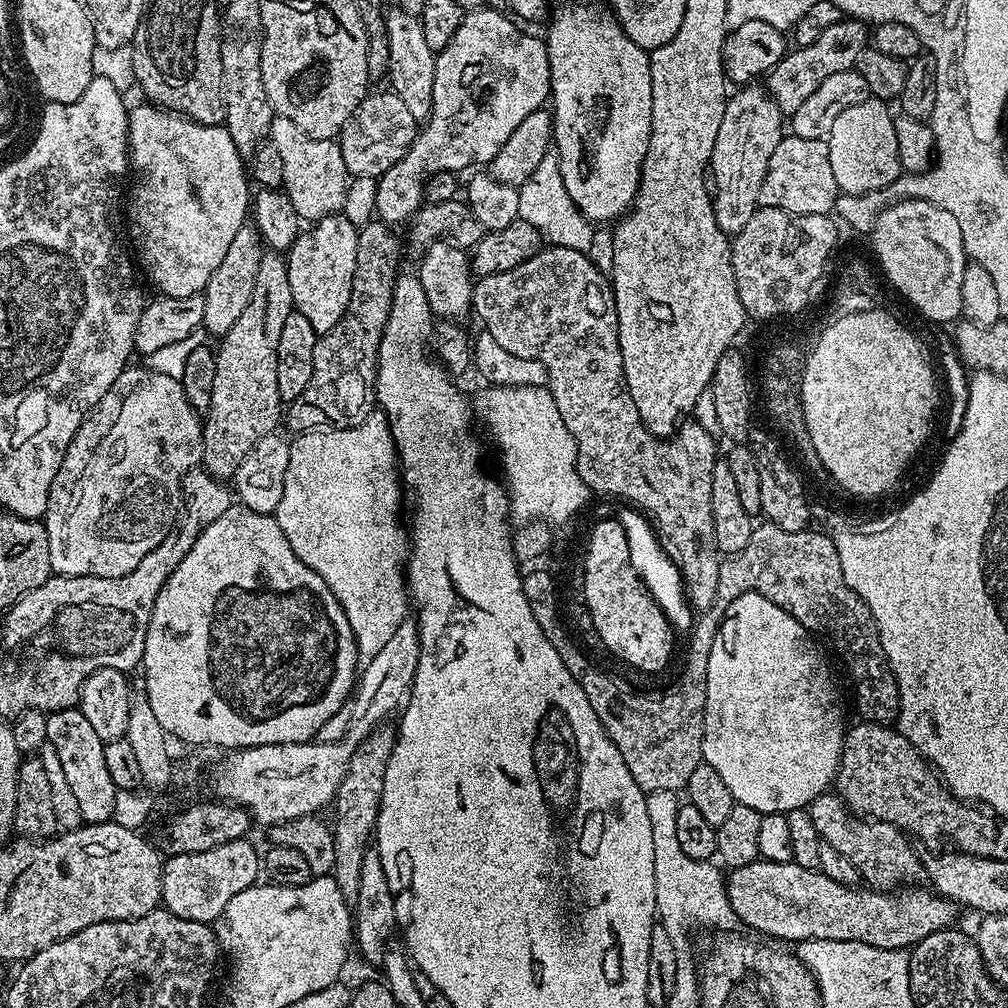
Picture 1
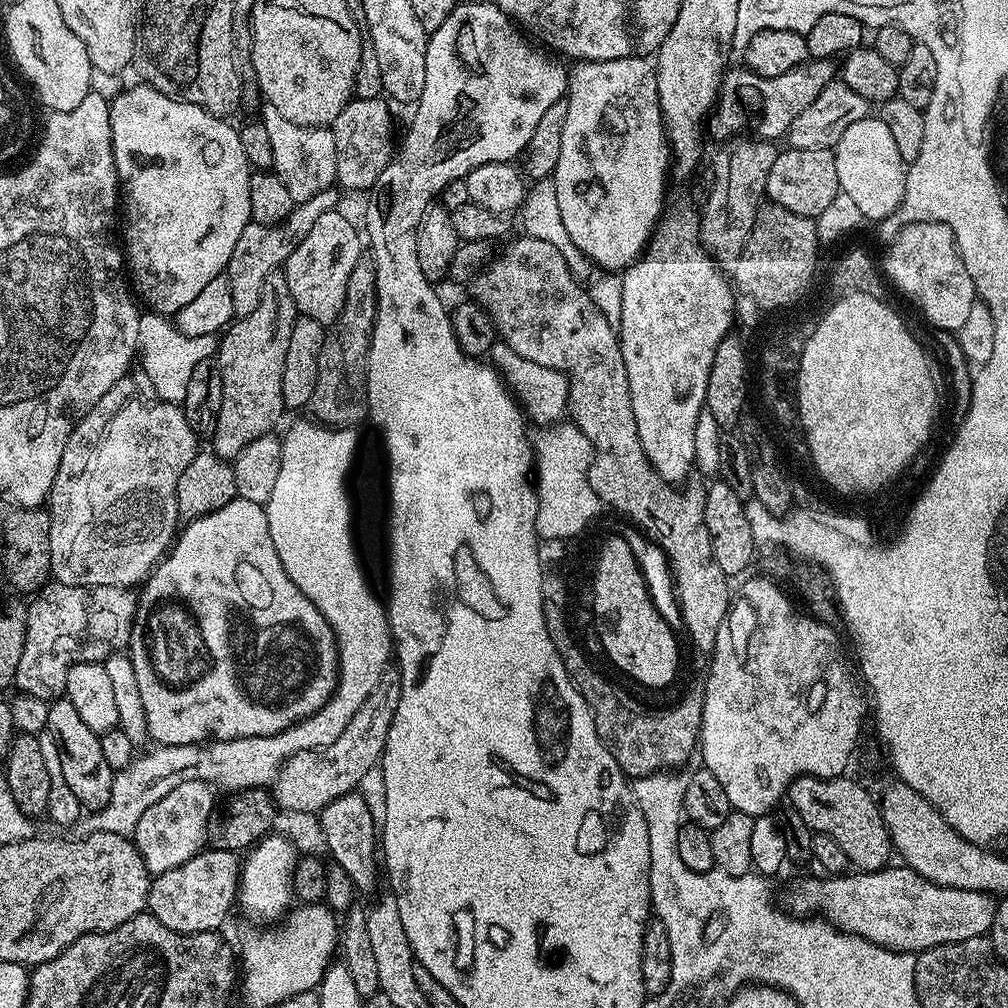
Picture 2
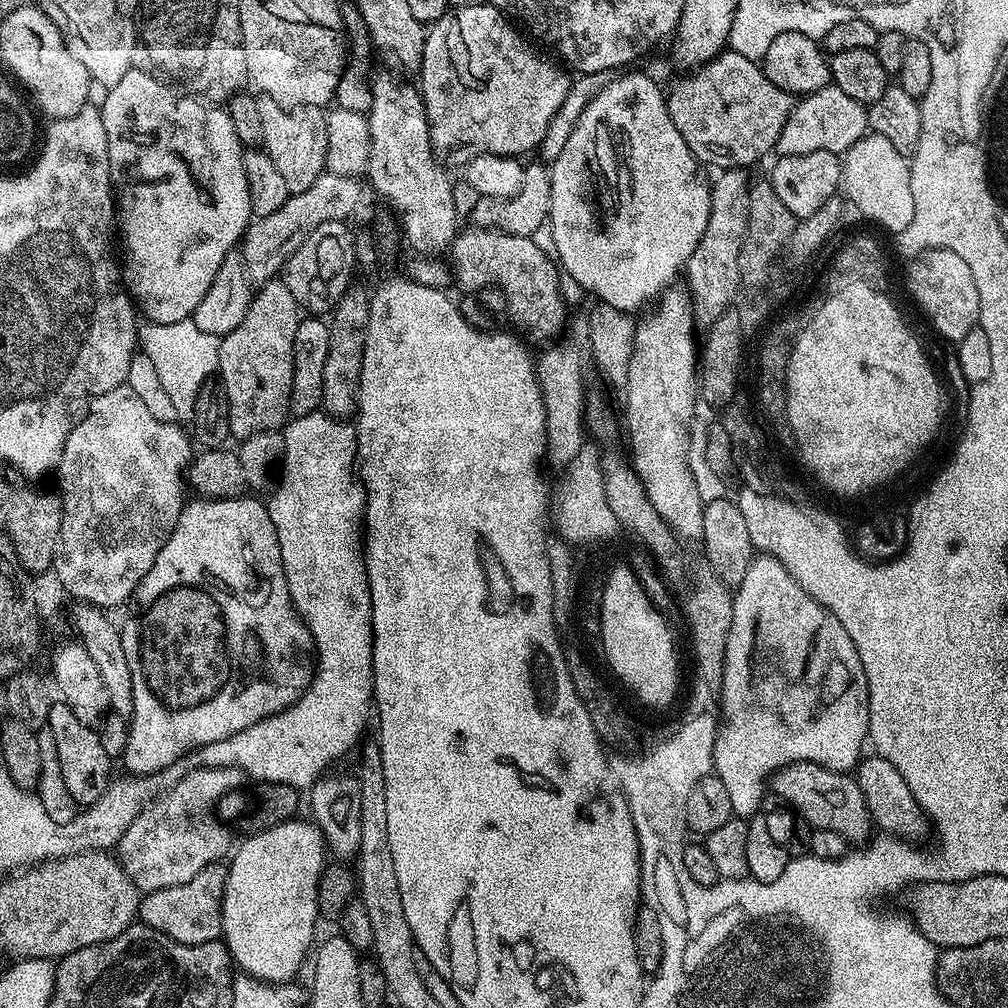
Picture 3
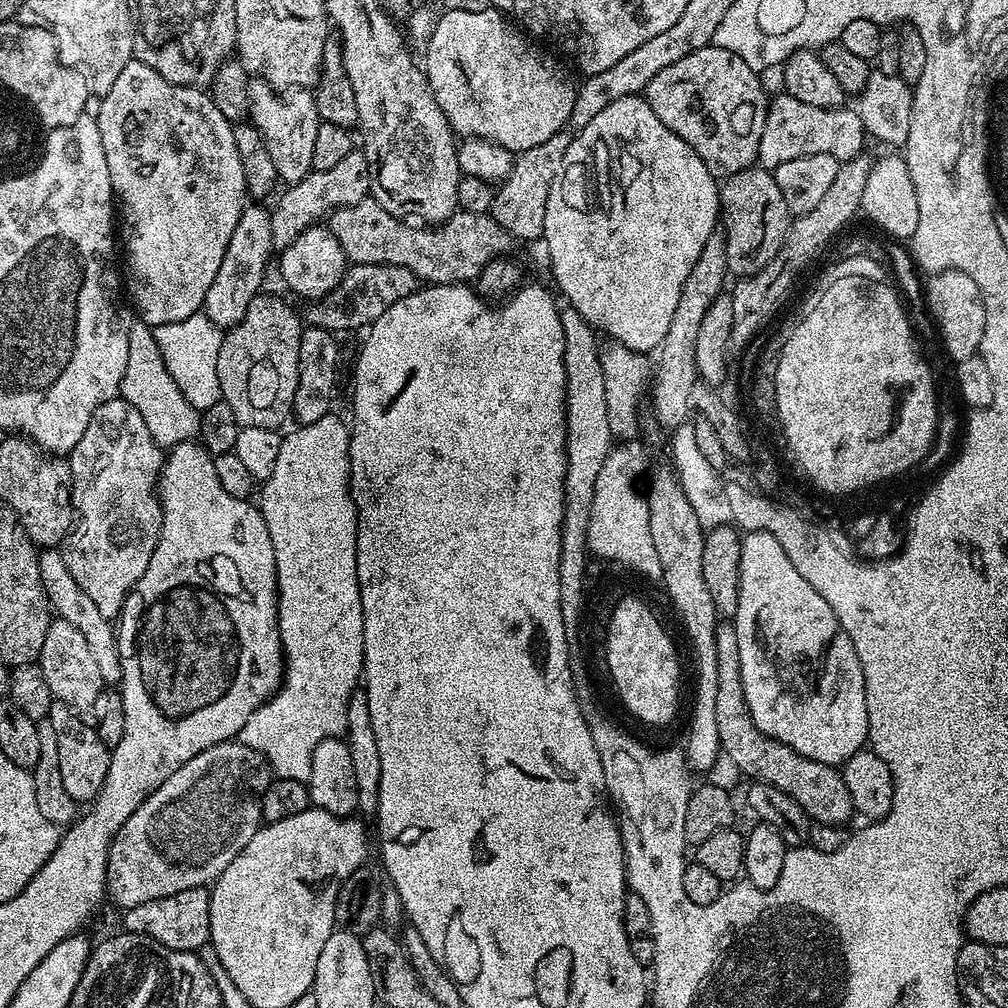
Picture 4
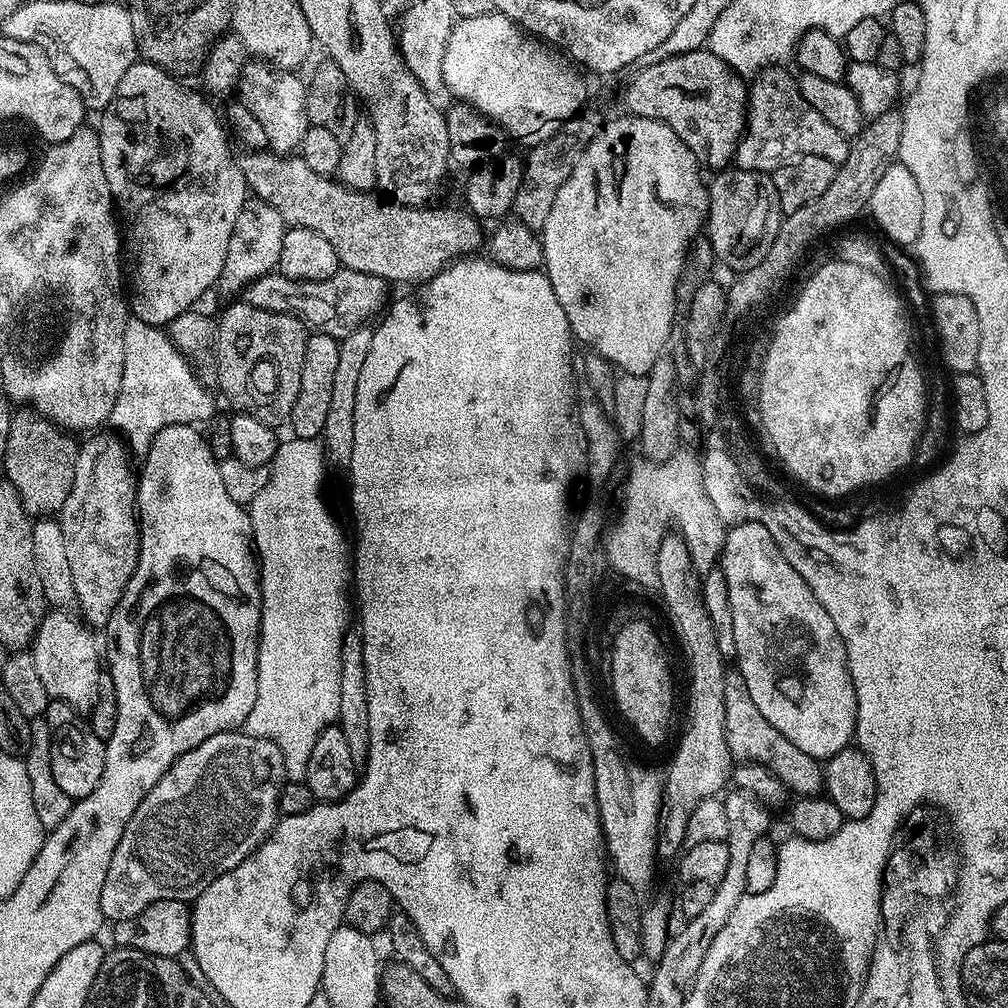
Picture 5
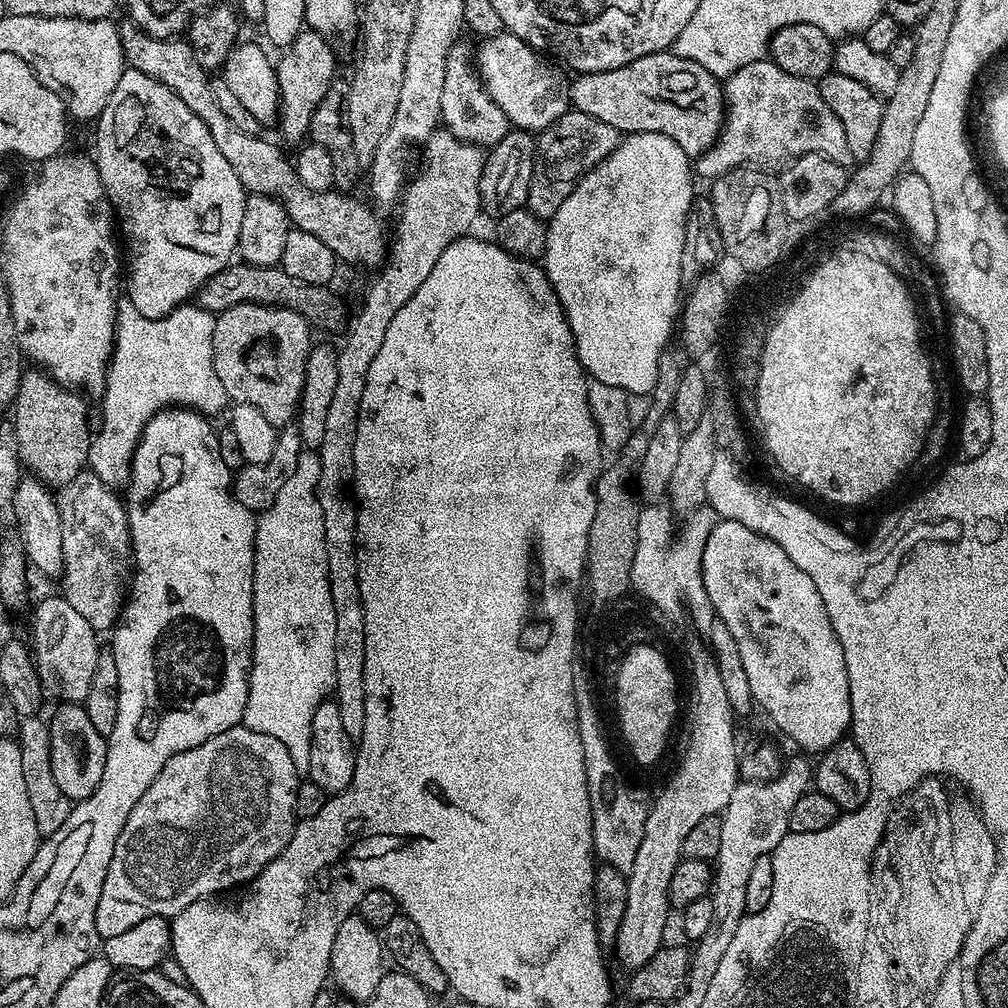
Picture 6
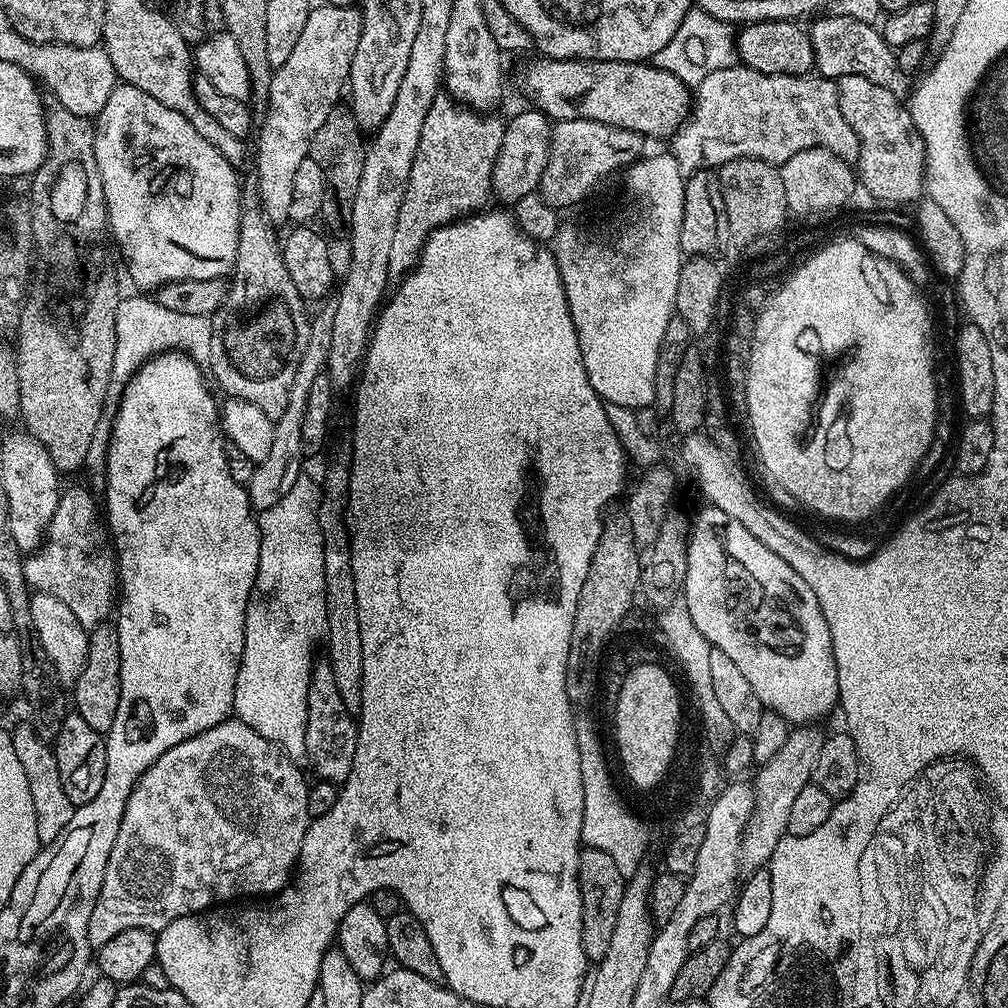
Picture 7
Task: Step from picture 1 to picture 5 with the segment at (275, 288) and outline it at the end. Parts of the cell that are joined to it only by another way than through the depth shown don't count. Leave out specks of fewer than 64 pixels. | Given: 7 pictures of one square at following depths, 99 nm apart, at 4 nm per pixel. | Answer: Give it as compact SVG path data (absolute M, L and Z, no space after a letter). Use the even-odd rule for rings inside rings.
M237 302L215 325L216 380L233 409L250 414L273 426L292 415L302 382L302 362L309 333L298 318L281 312L258 310Z

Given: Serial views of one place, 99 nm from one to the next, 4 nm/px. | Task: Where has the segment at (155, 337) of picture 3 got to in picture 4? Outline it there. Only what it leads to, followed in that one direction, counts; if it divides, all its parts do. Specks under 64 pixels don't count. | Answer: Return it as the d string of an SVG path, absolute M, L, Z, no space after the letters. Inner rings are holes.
M199 312L190 318L182 319L181 322L155 325L153 333L165 366L187 402L199 412L216 404L222 398L217 366L223 329Z

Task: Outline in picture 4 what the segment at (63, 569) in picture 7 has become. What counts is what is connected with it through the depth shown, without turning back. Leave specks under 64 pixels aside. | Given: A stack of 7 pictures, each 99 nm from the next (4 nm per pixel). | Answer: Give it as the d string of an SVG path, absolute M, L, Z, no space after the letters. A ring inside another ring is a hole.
M123 398L105 400L104 403L97 406L96 413L90 418L90 426L86 426L86 434L82 434L82 438L78 438L78 446L74 446L68 465L72 471L71 489L74 519L72 528L68 531L67 536L64 537L64 543L59 545L58 551L62 554L62 562L66 562L66 570L70 570L70 575L74 578L74 582L78 582L78 586L82 586L82 590L94 602L94 606L98 606L98 611L102 614L102 618L115 621L120 615L124 599L128 597L128 591L136 585L138 578L142 578L142 574L146 574L146 566L150 566L150 554L154 554L154 546L160 537L162 516L160 514L158 481L162 467L162 448L151 437L146 424L142 420L142 416L140 416L134 406L128 404Z

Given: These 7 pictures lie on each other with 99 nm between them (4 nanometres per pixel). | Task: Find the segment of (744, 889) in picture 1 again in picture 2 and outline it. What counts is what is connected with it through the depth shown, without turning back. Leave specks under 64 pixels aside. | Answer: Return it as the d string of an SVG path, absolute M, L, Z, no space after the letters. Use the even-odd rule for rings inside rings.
M885 866L878 872L849 871L847 874L832 874L828 880L804 880L788 892L787 911L793 917L804 918L815 914L832 924L840 932L862 938L867 944L877 944L891 952L919 954L927 948L966 942L966 938L988 936L992 931L997 901L986 892L962 890L930 882L907 866Z

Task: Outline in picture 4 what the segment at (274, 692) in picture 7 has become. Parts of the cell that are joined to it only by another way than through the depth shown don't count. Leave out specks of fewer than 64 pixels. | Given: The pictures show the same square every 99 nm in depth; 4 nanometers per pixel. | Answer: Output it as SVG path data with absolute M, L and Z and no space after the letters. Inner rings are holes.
M314 422L293 427L289 436L285 435L280 441L278 450L278 462L274 462L274 471L270 478L263 481L258 499L258 507L262 518L266 522L266 530L270 530L270 542L274 542L274 562L276 563L276 605L278 606L278 630L280 641L284 647L284 679L280 689L271 696L266 703L258 706L246 726L242 726L238 740L239 743L250 746L250 750L258 750L268 760L268 765L273 773L282 780L303 780L310 778L310 766L314 758L314 750L318 750L318 744L323 740L340 738L347 733L346 710L352 695L357 692L362 680L364 670L364 615L362 614L362 594L358 586L358 566L356 565L356 535L358 534L358 518L356 507L352 501L352 488L348 485L348 475L345 472L324 474L328 468L310 468L312 466L312 430Z

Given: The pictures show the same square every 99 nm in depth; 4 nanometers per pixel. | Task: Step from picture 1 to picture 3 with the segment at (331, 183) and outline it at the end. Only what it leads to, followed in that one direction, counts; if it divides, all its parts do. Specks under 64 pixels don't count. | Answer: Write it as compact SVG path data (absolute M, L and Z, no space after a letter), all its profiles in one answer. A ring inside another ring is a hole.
M261 95L258 99L258 115L262 118L262 145L265 152L274 158L274 166L282 174L289 193L310 190L314 182L323 176L326 169L326 122L324 108L289 110L278 106L274 98Z

